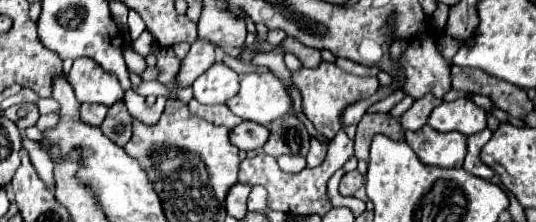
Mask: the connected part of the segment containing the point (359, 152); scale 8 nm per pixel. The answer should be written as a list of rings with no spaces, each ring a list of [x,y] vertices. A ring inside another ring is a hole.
[[[365,114],[357,126],[355,158],[369,160],[369,144],[375,134],[385,134],[391,140],[405,140],[405,132],[391,114]]]

